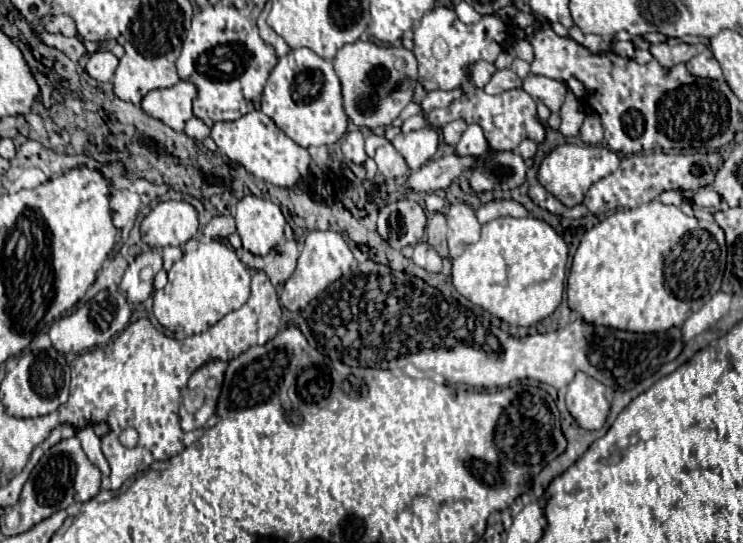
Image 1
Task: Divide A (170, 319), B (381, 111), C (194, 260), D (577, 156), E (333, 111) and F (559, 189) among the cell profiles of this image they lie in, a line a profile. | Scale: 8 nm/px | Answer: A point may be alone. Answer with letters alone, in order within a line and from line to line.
A C
B
D F
E

